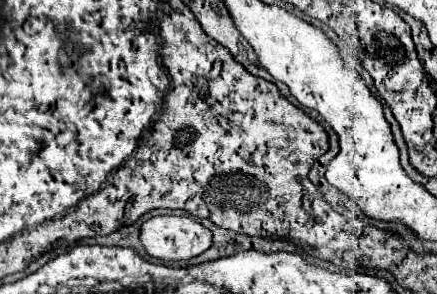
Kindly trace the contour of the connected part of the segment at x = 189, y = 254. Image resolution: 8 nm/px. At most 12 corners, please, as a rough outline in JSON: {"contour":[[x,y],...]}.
{"contour":[[153,216],[139,240],[159,260],[189,260],[211,248],[193,218]]}

